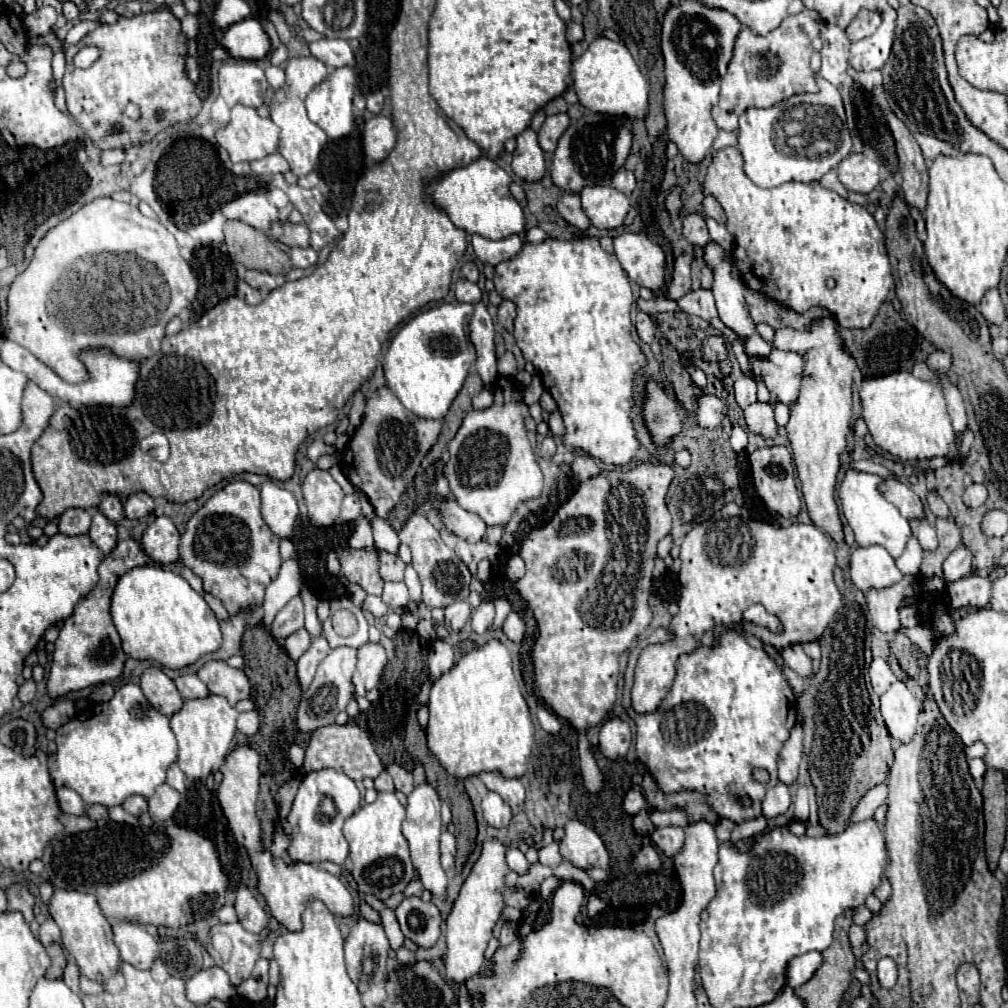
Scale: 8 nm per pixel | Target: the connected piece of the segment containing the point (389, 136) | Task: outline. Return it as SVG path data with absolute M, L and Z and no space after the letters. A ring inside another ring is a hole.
M373 116L365 124L363 152L367 162L381 162L397 144L397 128L389 116Z

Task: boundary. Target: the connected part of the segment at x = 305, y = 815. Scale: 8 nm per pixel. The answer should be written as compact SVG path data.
M323 768L317 772L309 772L295 794L291 812L281 822L281 830L291 836L291 844L287 848L287 856L291 862L307 862L319 864L331 860L335 864L343 864L349 856L349 846L343 836L343 822L359 808L361 794L351 778L339 774L331 768Z

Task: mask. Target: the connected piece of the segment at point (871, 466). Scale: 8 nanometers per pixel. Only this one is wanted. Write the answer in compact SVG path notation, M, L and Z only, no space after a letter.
M861 460L857 462L853 462L851 468L854 470L859 470L861 472L869 472L869 473L876 473L877 475L883 478L894 477L897 480L901 480L894 472L887 469L881 464L875 464L870 460Z

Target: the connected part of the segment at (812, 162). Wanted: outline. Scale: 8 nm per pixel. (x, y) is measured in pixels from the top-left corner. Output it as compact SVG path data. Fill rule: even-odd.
M815 74L819 92L795 94L771 108L749 108L739 116L739 150L745 160L745 174L763 188L781 186L785 182L815 182L835 168L851 152L851 136L845 128L845 108L841 92L831 82ZM781 118L797 118L797 134L789 134L793 122Z

